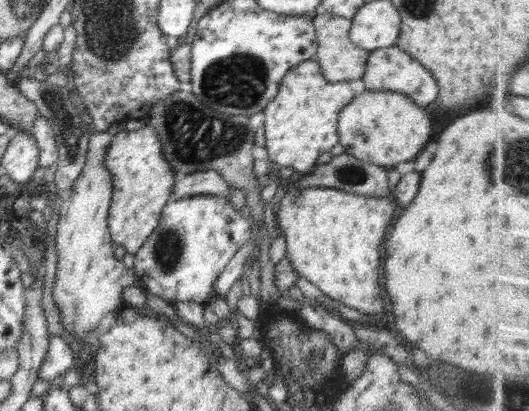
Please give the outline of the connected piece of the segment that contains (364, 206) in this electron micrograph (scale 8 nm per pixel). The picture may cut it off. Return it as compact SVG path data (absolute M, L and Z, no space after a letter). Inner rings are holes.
M294 186L286 189L277 211L277 228L285 240L288 261L295 272L318 286L326 296L338 300L361 313L383 318L385 314L384 290L380 282L380 244L387 236L388 228L398 216L399 207L391 197L373 197L370 195L344 192L336 188L306 187L297 195Z

